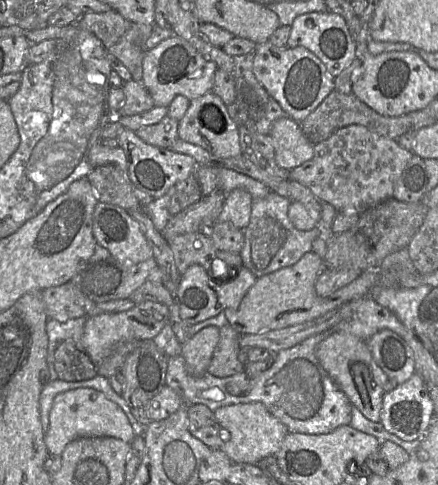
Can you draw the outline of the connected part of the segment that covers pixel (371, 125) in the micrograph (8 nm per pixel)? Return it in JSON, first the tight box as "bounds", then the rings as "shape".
{"bounds":[300,89,413,144],"shape":[[[335,89],[300,122],[303,133],[312,144],[326,140],[337,130],[350,125],[364,126],[380,136],[393,140],[397,140],[402,134],[413,131],[411,113],[396,117],[384,116],[372,110],[354,94],[343,94]]]}

